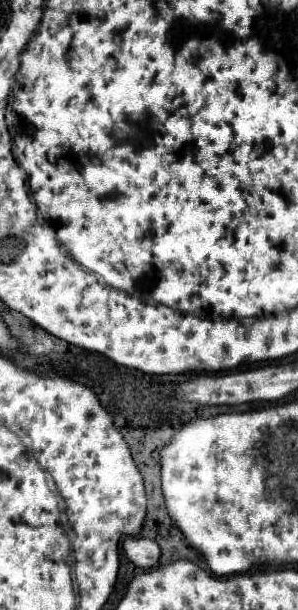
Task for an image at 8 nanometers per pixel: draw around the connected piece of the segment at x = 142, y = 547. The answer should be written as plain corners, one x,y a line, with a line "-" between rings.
128,536
124,540
124,552
126,552
128,560
132,560
138,568
144,568
144,570
154,568
160,558
158,544
150,538
142,538
142,536

